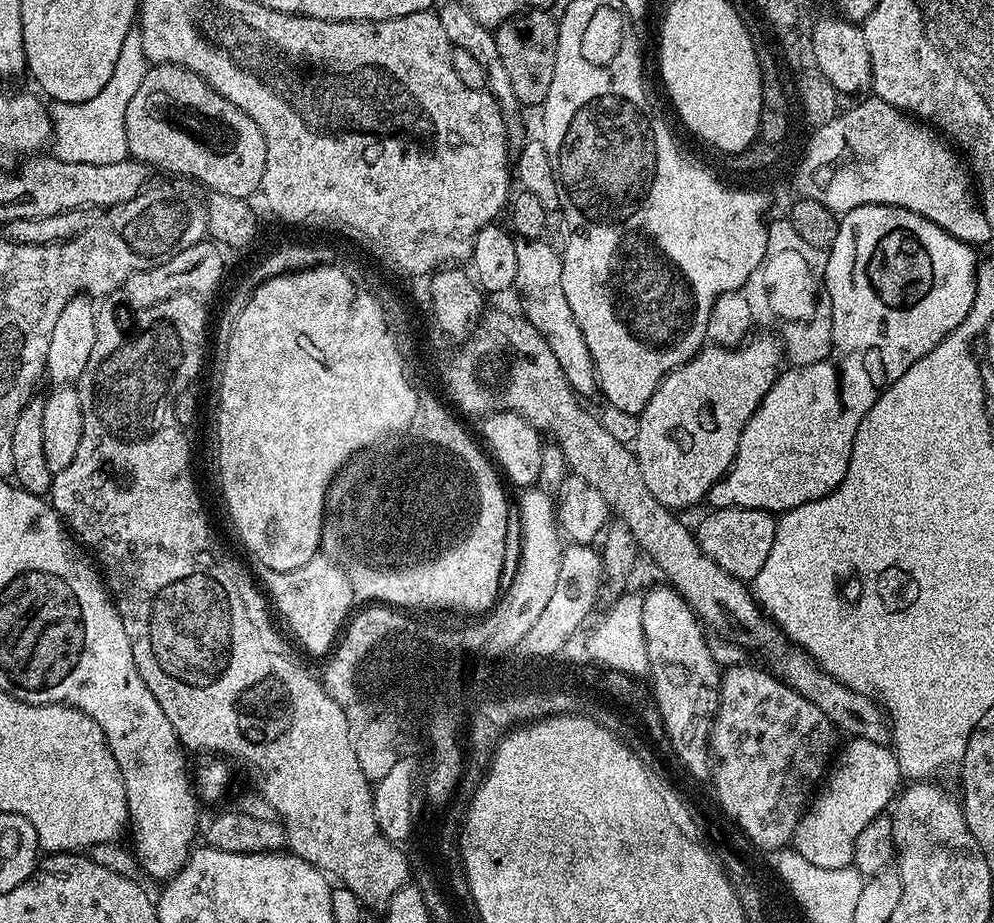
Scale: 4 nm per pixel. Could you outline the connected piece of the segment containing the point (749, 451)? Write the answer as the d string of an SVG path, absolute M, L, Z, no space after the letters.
M867 204L858 206L854 210L843 213L839 217L837 226L837 237L834 239L832 247L827 249L824 262L824 281L826 290L830 294L830 306L832 307L832 352L822 362L813 364L801 364L799 366L789 367L781 371L774 386L764 395L764 398L758 410L746 422L746 430L738 438L738 450L732 460L732 466L728 469L726 475L712 485L712 489L706 497L707 503L712 508L749 508L750 510L762 510L773 514L783 514L802 506L806 502L814 502L826 494L830 494L842 482L846 470L850 466L850 454L852 453L852 443L854 434L858 434L858 426L862 418L878 402L880 395L889 388L918 358L930 354L946 334L950 334L970 314L974 306L974 294L976 293L976 265L978 263L977 249L971 244L954 238L942 226L930 222L925 216L919 216L916 212L911 212L905 208L895 208L893 204Z

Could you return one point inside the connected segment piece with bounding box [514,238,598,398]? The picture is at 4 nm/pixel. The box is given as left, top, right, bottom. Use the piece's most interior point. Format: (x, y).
(539, 280)

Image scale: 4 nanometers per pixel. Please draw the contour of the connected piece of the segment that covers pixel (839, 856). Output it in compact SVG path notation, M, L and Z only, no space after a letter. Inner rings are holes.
M855 738L849 739L847 743L845 748L843 745L839 749L834 767L827 773L826 783L809 803L791 838L794 851L816 866L849 867L858 834L862 834L868 823L887 809L884 807L888 803L891 805L897 799L902 788L900 761L888 744L875 744Z

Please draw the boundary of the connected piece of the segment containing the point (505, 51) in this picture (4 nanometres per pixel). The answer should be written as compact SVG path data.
M533 8L521 15L514 16L510 20L503 20L502 23L494 29L494 35L498 42L498 55L502 57L502 63L504 63L505 69L508 71L510 82L514 86L514 94L518 94L518 102L525 109L531 110L532 107L543 105L546 94L550 94L550 82L554 82L554 62L556 61L556 43L558 42L558 30L560 25L555 15L551 16L551 11L542 8Z

